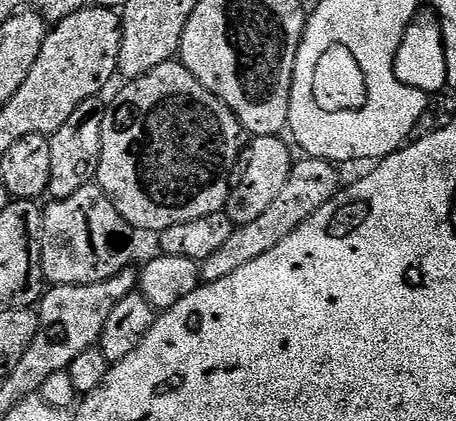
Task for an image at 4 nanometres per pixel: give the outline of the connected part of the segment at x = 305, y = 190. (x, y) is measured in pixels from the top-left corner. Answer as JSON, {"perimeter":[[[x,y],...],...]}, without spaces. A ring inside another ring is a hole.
{"perimeter":[[[300,158],[293,163],[290,170],[290,178],[286,178],[286,186],[282,186],[282,194],[274,198],[274,202],[254,222],[246,222],[236,226],[226,244],[220,250],[211,254],[200,264],[200,279],[205,284],[218,282],[234,274],[234,270],[254,262],[254,258],[262,258],[262,254],[274,250],[282,238],[290,238],[302,222],[306,222],[326,202],[336,199],[337,192],[341,191],[340,176],[337,165],[328,160],[314,160],[311,158]]]}

